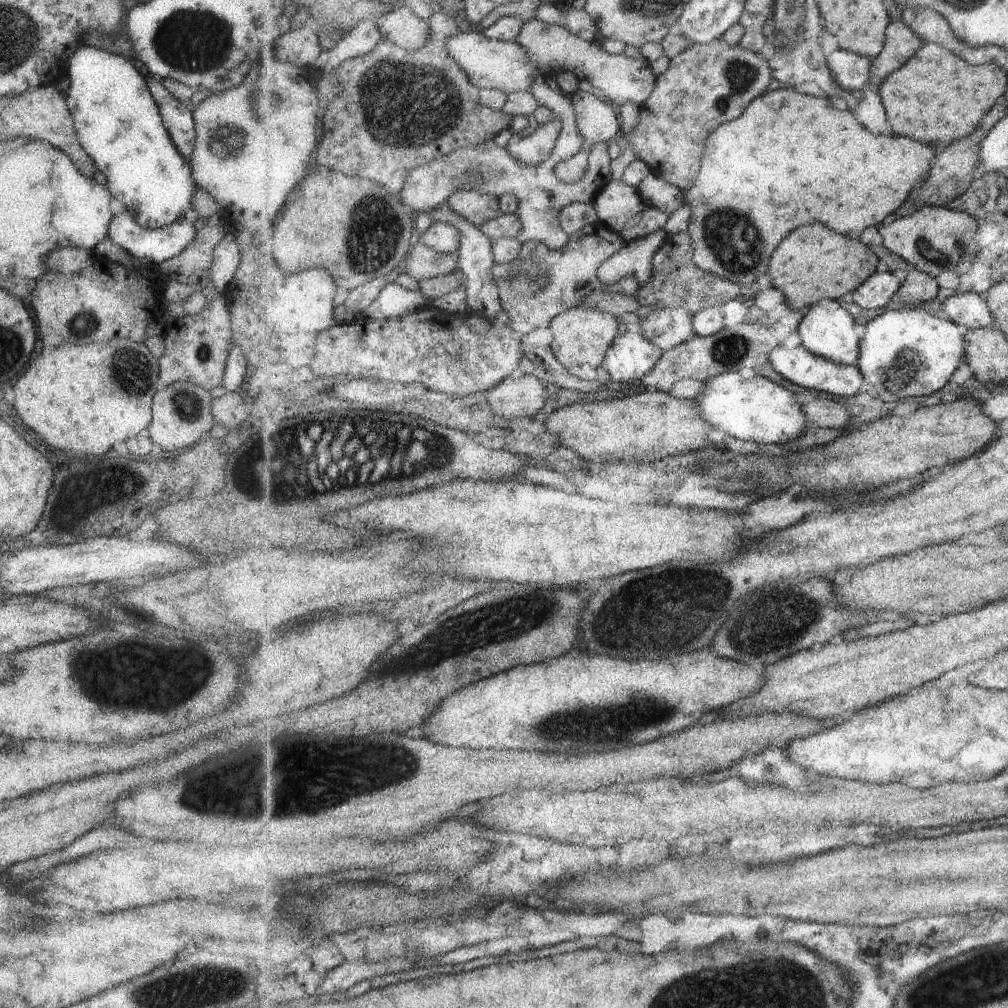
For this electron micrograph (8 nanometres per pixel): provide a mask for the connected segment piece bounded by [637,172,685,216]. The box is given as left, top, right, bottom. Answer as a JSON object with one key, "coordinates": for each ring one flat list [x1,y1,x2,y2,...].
{"coordinates":[[653,172,637,190,647,207,658,208,669,216,685,204,684,191,670,188,669,181]]}

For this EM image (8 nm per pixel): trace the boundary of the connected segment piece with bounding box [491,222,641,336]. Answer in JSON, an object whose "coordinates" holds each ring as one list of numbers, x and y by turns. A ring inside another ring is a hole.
{"coordinates":[[597,222,575,234,568,234,568,236,568,243,557,250,551,250,546,244,539,241,522,243,520,255,515,260,507,264,495,264,491,269,494,281,500,290,500,300,509,316,509,326,523,336,536,331,539,327,542,329,549,327,556,316,573,307,581,306,582,300,592,292,607,289,611,293,625,293,635,297,641,288,633,275,609,286,605,286,598,277,599,267,625,246,625,240,605,223]]}

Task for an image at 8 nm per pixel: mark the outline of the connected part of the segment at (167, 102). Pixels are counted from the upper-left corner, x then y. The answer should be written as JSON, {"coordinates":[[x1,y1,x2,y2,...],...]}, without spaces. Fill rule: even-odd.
{"coordinates":[[143,77,146,87,156,102,163,126,175,145,177,152,188,162,190,159,194,140,194,122,192,113,186,104,180,103,165,90,162,82,155,77]]}

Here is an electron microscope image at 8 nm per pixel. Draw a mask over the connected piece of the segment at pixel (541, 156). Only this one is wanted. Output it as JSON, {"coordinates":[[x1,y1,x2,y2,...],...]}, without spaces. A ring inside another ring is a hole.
{"coordinates":[[558,118,547,125,539,124,534,130,534,133,523,137,522,139,516,138,508,147,506,147,507,152,509,152,515,160,518,160,519,163,525,165,538,165,544,163,554,151,554,146,556,145,559,133,561,132,561,127,561,121]]}

